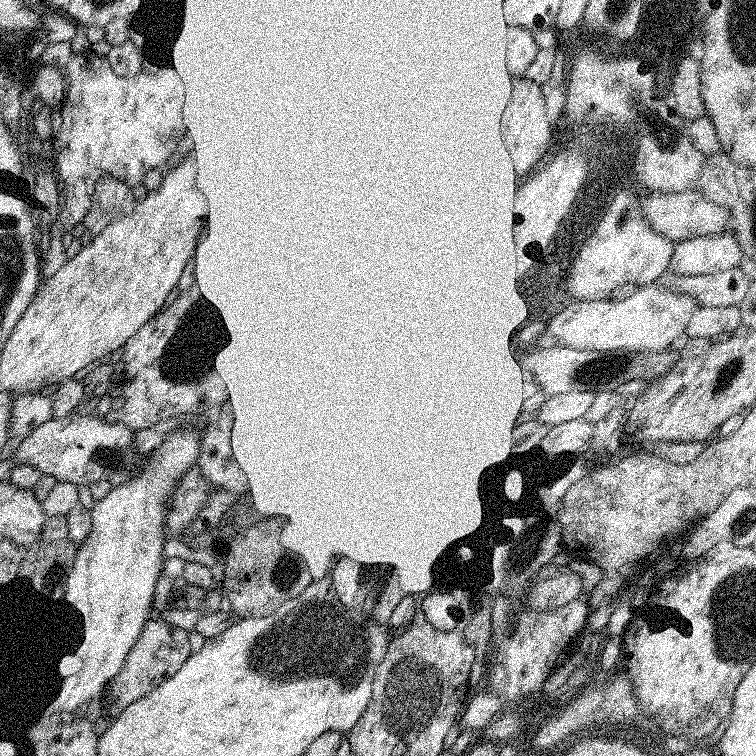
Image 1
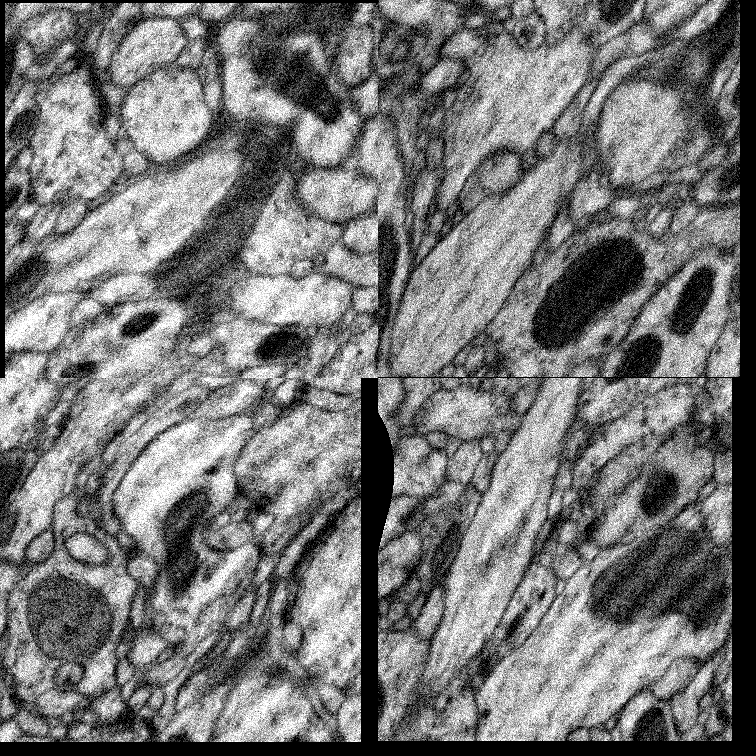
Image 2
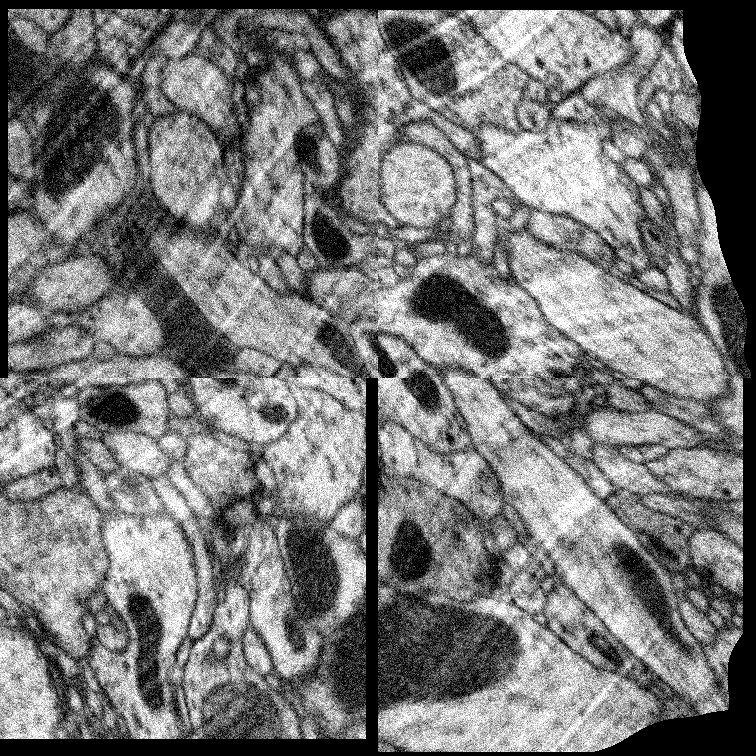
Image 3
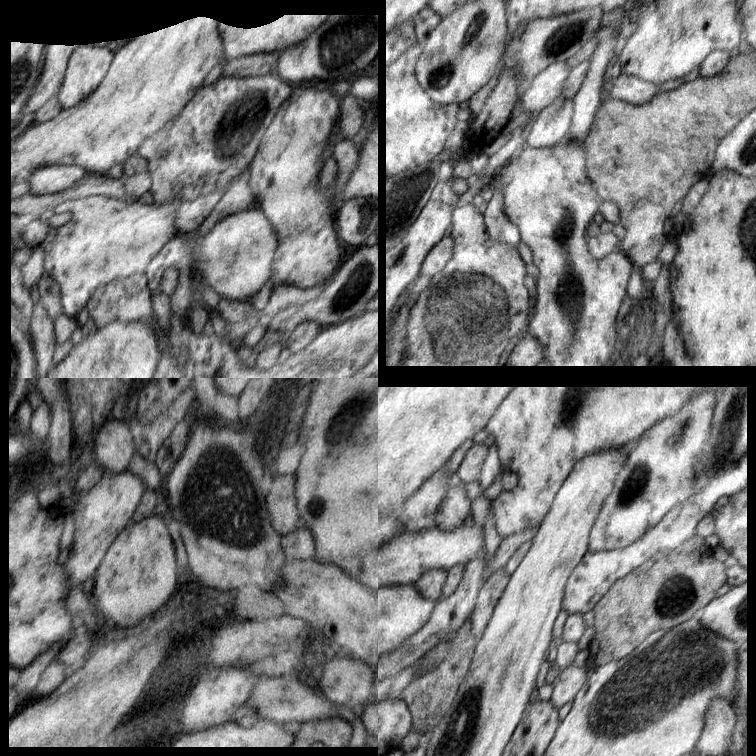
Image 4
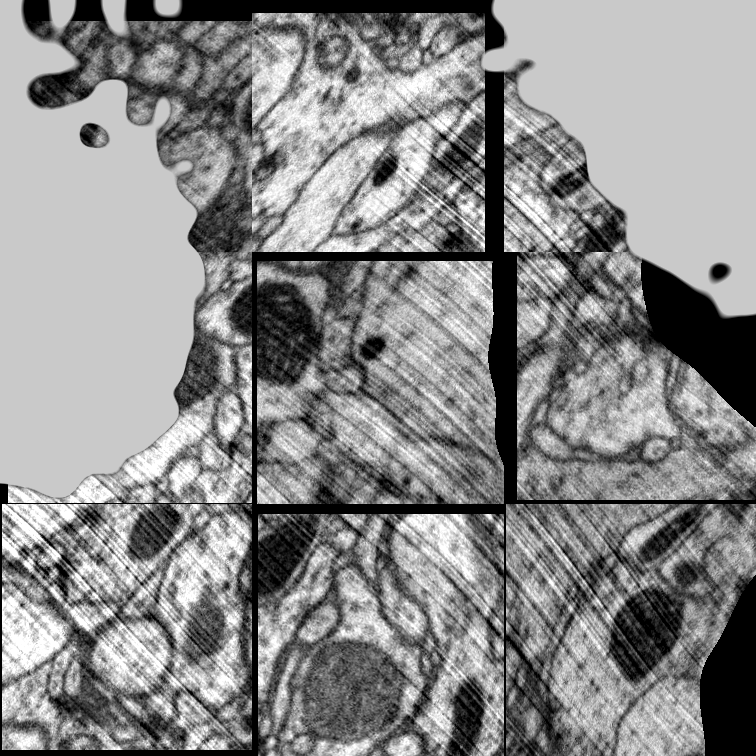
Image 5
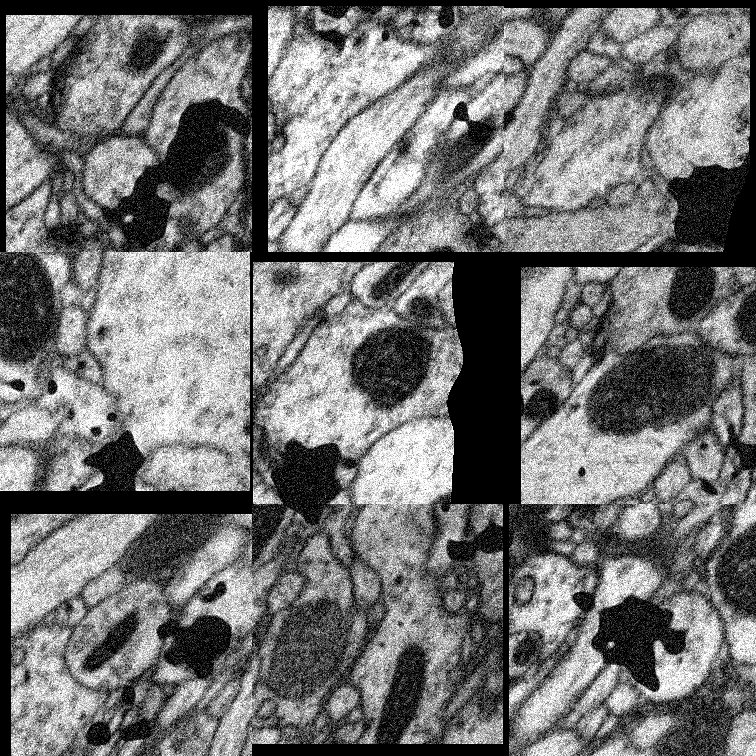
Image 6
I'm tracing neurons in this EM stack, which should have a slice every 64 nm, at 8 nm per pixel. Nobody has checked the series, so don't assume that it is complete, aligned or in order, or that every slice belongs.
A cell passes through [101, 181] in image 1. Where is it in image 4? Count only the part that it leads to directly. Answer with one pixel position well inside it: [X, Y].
[591, 393]

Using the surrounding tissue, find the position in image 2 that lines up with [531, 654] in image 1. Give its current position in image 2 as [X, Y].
[205, 593]

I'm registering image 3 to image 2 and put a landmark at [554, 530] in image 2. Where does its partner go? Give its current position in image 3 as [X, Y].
[526, 554]

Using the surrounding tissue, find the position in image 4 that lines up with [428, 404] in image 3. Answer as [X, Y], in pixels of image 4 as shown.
[631, 502]

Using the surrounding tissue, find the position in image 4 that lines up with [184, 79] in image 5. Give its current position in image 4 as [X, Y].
[128, 463]

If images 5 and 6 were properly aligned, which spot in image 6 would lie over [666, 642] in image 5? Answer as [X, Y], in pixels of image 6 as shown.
[420, 380]

